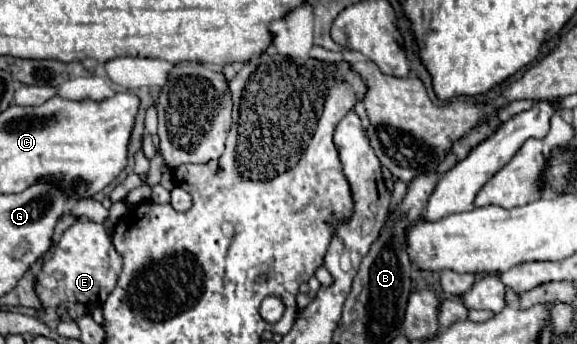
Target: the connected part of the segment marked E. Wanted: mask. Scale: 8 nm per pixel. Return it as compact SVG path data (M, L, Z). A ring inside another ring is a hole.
M78 218L60 238L52 256L44 262L38 274L36 294L46 308L54 308L60 316L80 318L102 306L108 294L114 290L118 272L122 270L122 258L114 250L106 228L86 218Z

